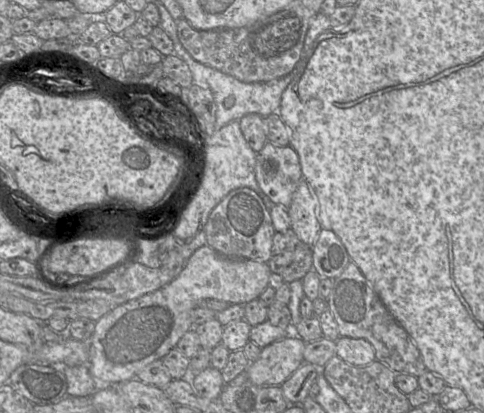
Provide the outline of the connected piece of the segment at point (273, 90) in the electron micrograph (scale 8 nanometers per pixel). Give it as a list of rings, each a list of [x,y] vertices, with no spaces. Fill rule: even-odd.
[[[187,58],[185,62],[192,72],[193,84],[208,88],[213,94],[216,104],[216,129],[220,129],[230,122],[239,121],[247,114],[256,113],[266,117],[278,112],[282,94],[293,79],[292,75],[285,75],[274,81],[246,83],[229,74],[204,65],[193,58]]]

